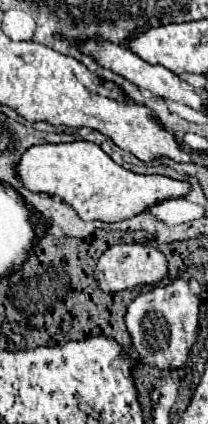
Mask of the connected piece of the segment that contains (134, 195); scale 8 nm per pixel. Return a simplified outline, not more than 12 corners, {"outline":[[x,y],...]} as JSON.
{"outline":[[46,143],[16,175],[80,219],[114,223],[172,197],[186,181],[136,175],[96,143]]}

